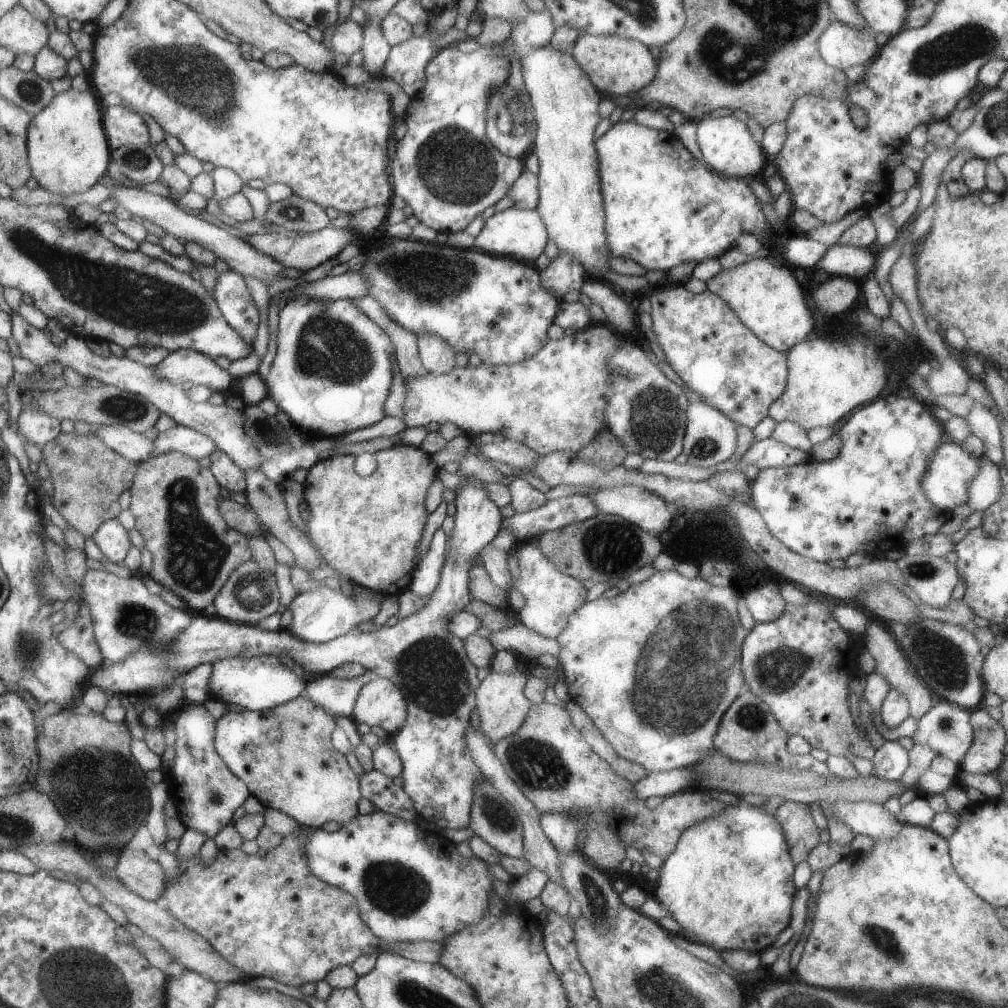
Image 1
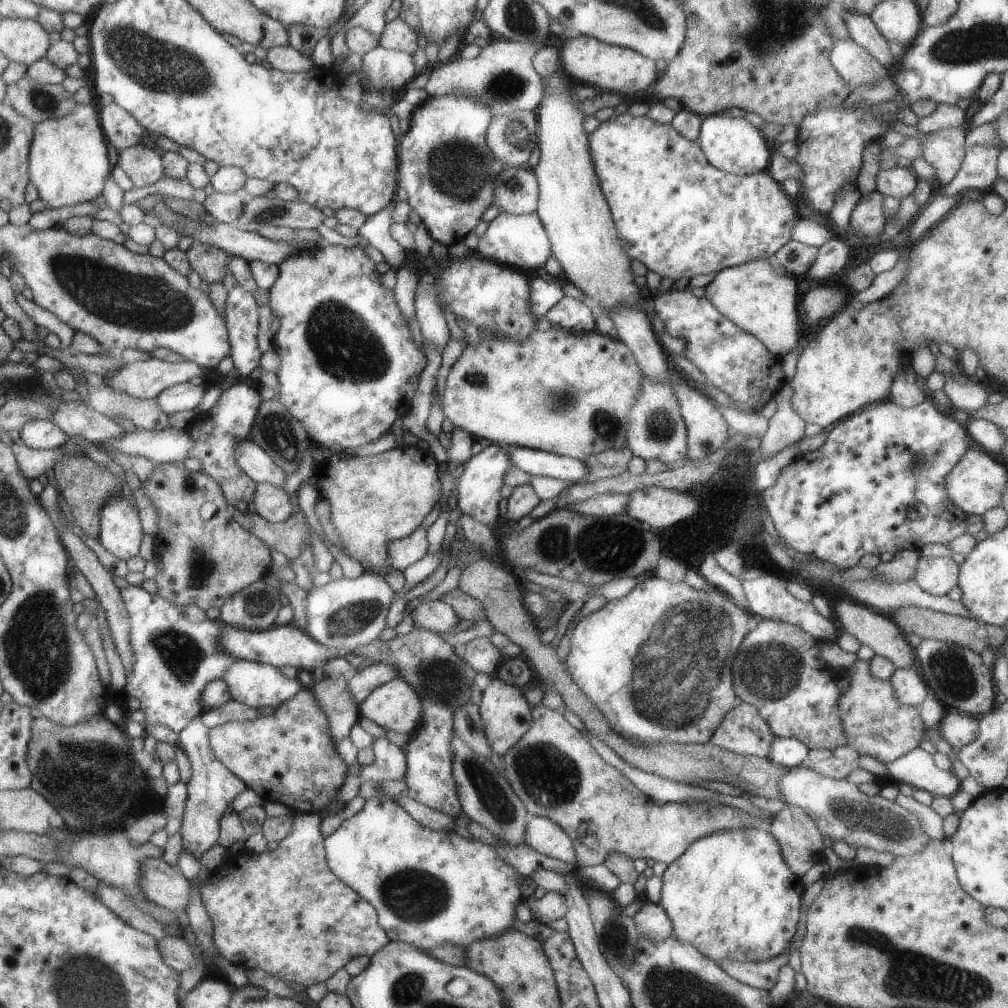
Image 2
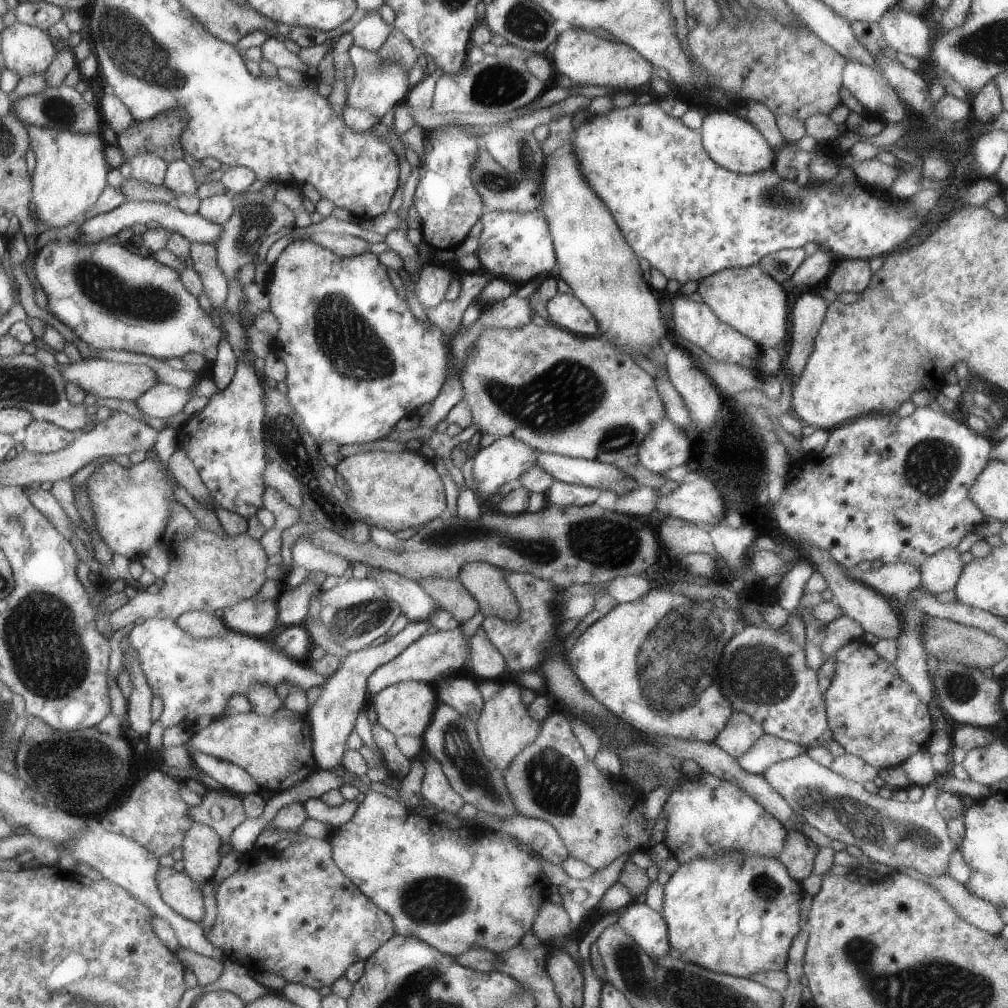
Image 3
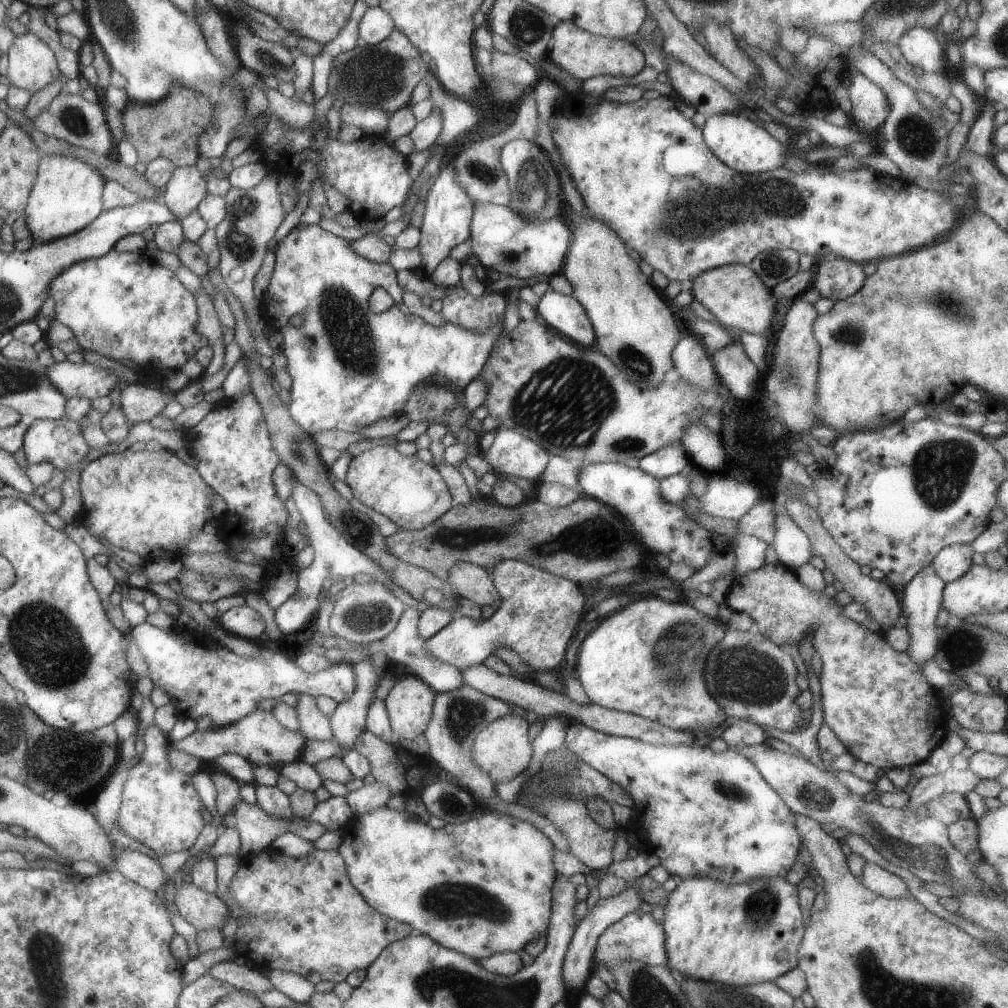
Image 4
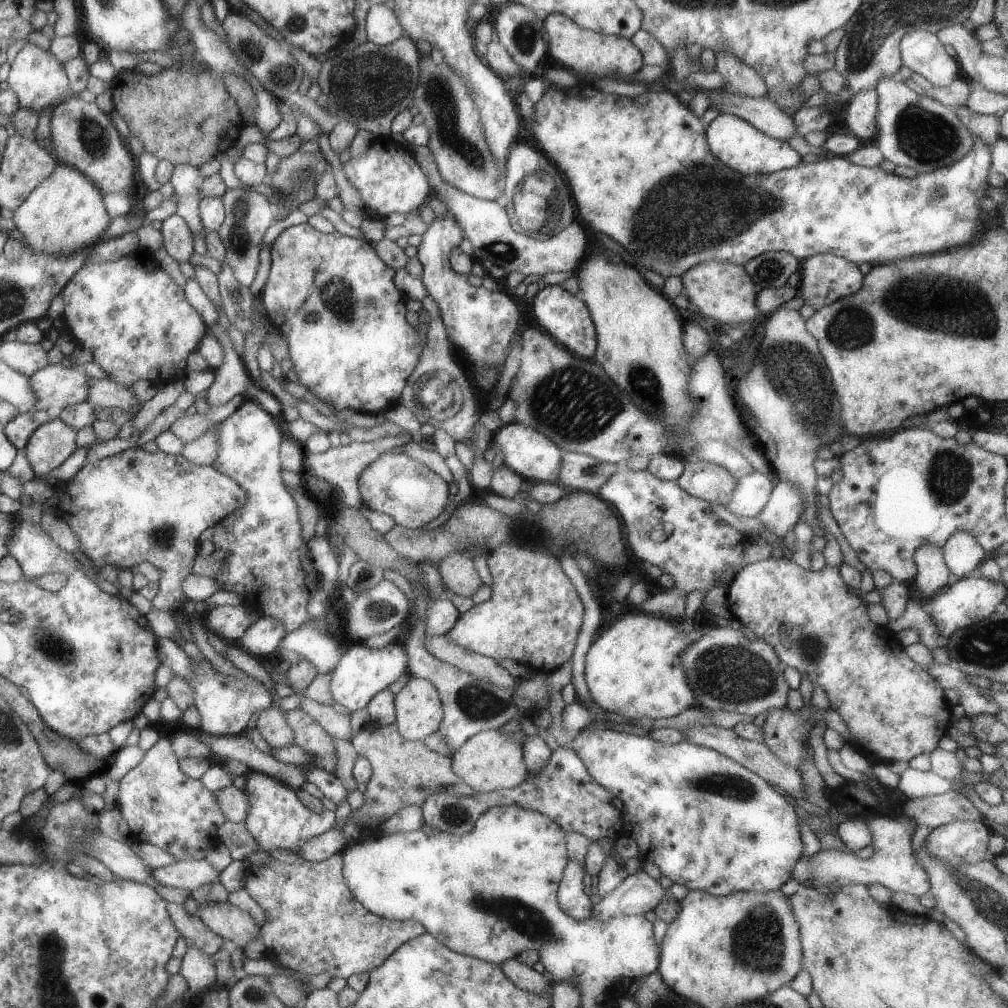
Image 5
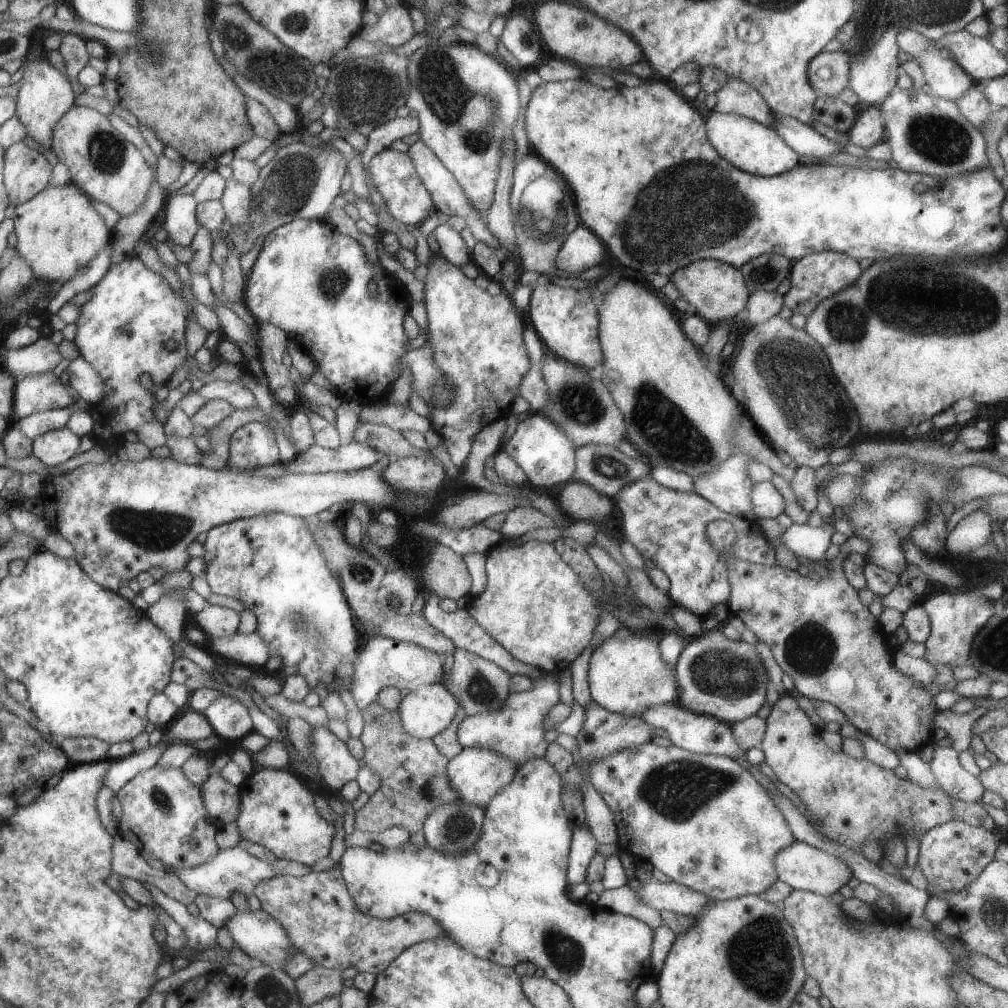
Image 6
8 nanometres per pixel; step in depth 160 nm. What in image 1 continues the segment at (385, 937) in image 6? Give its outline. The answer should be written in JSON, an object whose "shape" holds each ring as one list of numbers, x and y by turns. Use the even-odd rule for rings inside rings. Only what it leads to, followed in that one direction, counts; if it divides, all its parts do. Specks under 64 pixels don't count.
{"shape":[[301,827,297,836,287,836,278,849,267,854,247,855,240,849,218,851,209,866,199,862,199,854,193,858,175,855,179,873,176,878,165,878,165,890,159,896,159,899,167,901,163,910,167,910,185,928,207,940,215,952,223,956,223,960,239,968,246,978,266,977,298,988,305,983,324,980,329,970,342,965,350,966,359,956,379,955,379,939,359,918,355,898,321,882,307,870,303,852,307,832,311,829]]}

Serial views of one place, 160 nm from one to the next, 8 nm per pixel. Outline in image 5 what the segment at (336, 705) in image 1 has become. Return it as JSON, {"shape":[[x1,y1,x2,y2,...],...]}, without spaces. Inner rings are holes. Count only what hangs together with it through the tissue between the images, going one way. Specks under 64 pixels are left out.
{"shape":[[511,542,500,544,487,555,486,562,492,576,490,597,460,614,446,632,447,638,467,650,496,661,511,659,539,673,557,670,572,657,576,638,584,621,584,606,579,601,575,587,563,573,556,556,543,549,532,549,527,545]]}

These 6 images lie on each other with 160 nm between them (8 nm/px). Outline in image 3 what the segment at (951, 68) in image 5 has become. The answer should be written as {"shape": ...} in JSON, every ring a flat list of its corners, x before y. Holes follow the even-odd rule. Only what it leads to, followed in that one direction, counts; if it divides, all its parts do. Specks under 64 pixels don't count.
{"shape":[[897,4,885,11,877,24,885,42,896,52,909,54,919,61,930,56,931,28,921,17,908,13]]}

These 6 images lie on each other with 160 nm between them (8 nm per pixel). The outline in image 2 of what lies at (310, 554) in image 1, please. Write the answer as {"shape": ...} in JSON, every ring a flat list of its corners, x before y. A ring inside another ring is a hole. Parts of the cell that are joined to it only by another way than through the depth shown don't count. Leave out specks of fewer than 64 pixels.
{"shape":[[265,482,255,483,255,492,251,500,255,506,255,514,270,523,283,522,291,516,289,496,277,486]]}

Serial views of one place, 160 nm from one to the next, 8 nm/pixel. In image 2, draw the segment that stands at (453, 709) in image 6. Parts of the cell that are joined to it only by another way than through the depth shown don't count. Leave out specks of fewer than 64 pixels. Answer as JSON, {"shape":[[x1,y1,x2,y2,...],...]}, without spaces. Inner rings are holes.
{"shape":[[401,679,389,680,371,690,358,704,360,716,373,720,385,731,411,736,422,719,422,704,415,690]]}

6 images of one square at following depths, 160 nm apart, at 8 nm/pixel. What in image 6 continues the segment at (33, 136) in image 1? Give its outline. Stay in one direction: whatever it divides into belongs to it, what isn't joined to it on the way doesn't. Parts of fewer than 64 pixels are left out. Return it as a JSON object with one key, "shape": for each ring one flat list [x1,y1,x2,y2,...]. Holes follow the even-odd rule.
{"shape":[[69,183,58,187,45,187,28,201,16,205,13,210,16,252,28,264,34,278,43,285,50,285,53,291,58,291,111,241,111,231,99,214,92,209,91,203,87,195]]}

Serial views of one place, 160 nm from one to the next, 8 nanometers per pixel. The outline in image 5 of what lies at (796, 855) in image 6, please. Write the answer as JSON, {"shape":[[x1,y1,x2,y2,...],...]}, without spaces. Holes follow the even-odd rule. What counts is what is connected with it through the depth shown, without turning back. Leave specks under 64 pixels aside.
{"shape":[[883,815,868,819,866,825,872,834,873,855,853,864,849,859,840,857,840,851,818,850,812,856,801,855,793,865,790,878,803,886,807,891,818,886,829,886,839,884,840,887,848,884,869,885,873,882,885,886,891,892,909,893,913,896,921,896,930,890,928,874,924,868,916,863,911,850,910,838,913,834,912,826,916,822,905,816,907,820,900,822,898,819,891,819]]}

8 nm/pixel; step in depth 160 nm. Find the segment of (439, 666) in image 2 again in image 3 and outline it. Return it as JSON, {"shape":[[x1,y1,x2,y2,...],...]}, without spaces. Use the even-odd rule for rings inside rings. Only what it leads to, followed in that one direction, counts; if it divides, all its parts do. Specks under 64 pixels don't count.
{"shape":[[423,751,421,758,424,775,421,781,420,793,429,805,446,813,457,814,464,800,451,788,439,763,427,752]]}

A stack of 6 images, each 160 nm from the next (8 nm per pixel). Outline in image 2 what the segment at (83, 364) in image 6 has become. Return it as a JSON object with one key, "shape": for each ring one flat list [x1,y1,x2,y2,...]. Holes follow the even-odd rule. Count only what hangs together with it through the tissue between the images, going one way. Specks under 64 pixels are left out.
{"shape":[[185,383,177,384,165,390,154,397,155,404,163,410,165,415,186,410,193,410,205,394,204,386,197,386]]}

